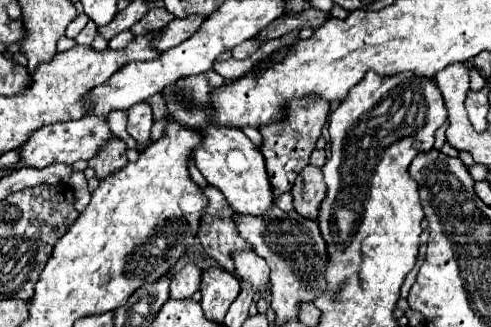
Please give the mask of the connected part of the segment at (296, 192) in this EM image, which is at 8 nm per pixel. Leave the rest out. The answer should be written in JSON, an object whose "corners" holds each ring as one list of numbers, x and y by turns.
{"corners":[[307,165,295,179,295,185,291,189,293,205,299,215,305,219,317,219,319,203,323,201,323,195,327,193,327,185,323,183,323,173,319,167]]}

